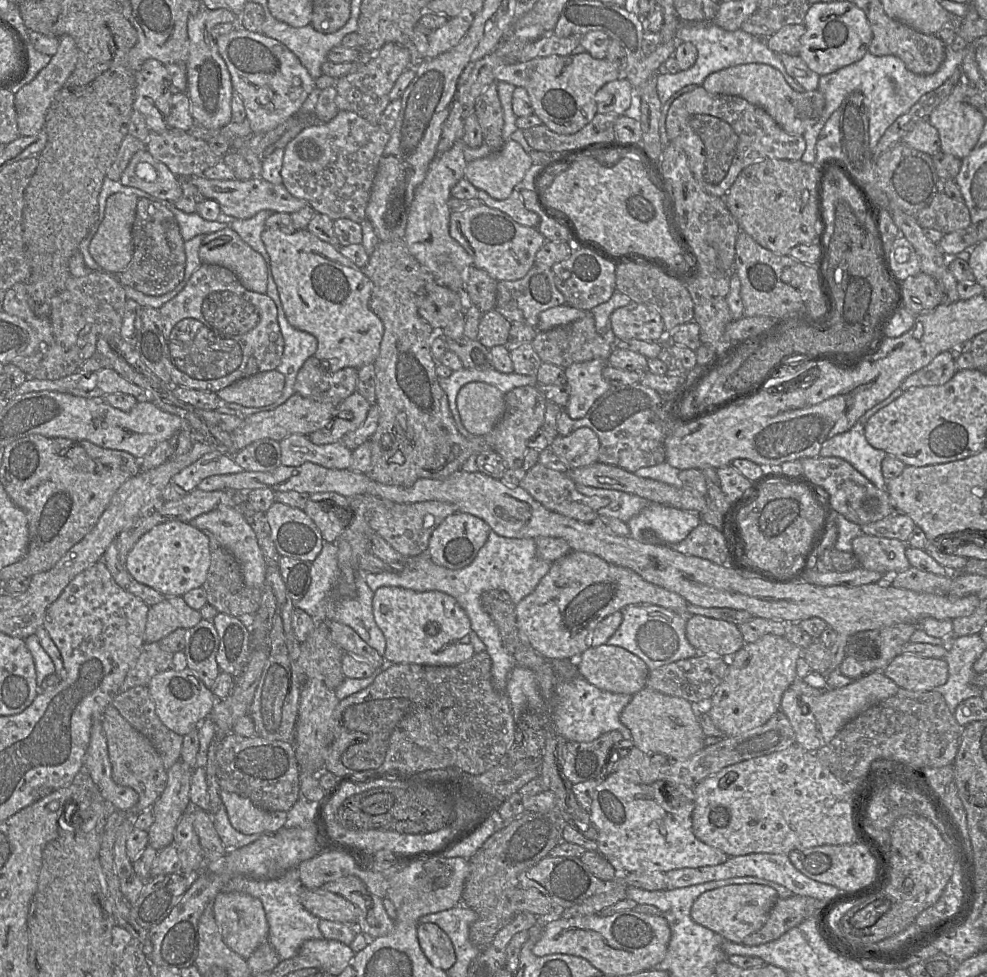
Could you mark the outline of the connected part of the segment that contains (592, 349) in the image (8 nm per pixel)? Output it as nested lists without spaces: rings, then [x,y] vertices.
[[[591,311],[569,324],[557,326],[547,331],[538,331],[531,345],[542,362],[551,363],[561,368],[593,359],[607,361],[613,349],[613,346],[596,331],[595,319]]]

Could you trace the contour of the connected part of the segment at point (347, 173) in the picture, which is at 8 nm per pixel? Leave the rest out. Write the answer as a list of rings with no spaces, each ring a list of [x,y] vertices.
[[[339,111],[328,123],[312,123],[283,149],[282,185],[318,214],[332,221],[349,219],[361,225],[378,164],[390,134],[352,112]]]

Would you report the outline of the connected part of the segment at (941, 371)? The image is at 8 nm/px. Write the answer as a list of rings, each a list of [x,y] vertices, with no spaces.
[[[950,351],[939,353],[925,367],[908,376],[900,385],[902,392],[917,387],[940,386],[957,372],[956,361]]]

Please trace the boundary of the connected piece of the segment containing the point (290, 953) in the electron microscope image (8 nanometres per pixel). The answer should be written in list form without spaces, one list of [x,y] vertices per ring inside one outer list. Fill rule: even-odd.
[[[295,867],[281,877],[271,880],[237,876],[225,885],[223,891],[242,892],[260,900],[269,926],[268,941],[282,961],[297,956],[305,941],[324,939],[319,929],[320,919],[306,910],[300,901],[302,888],[305,887],[300,881],[298,868]]]

